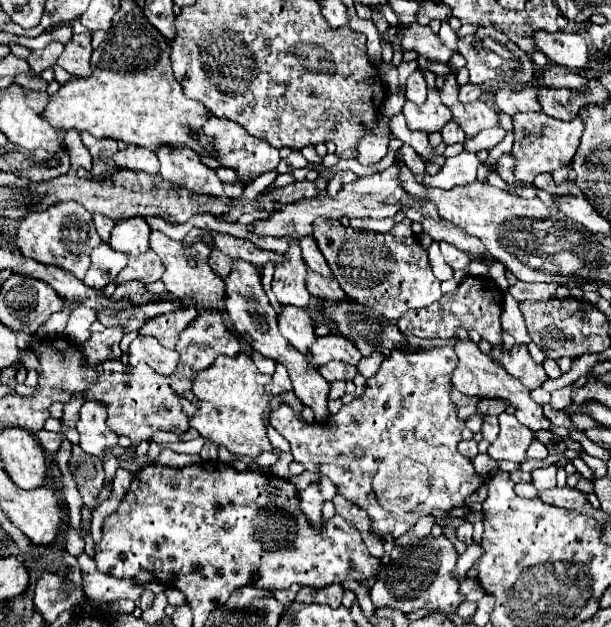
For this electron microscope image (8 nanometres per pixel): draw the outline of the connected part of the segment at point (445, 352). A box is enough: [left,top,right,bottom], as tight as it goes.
[271,347,483,539]

